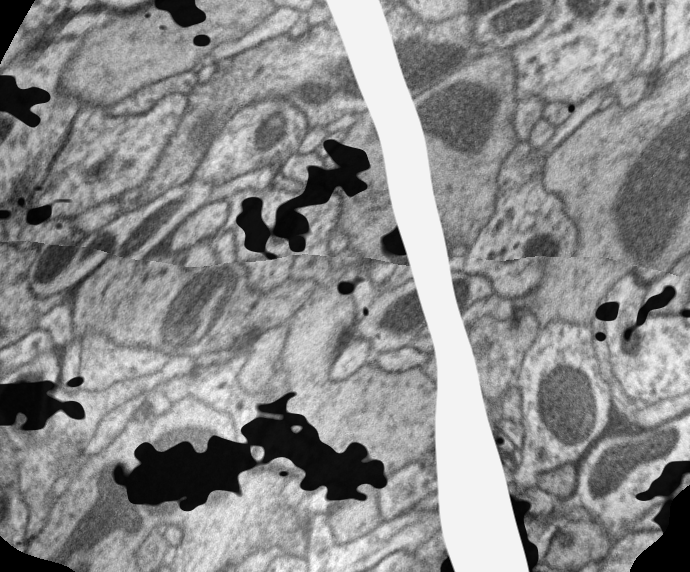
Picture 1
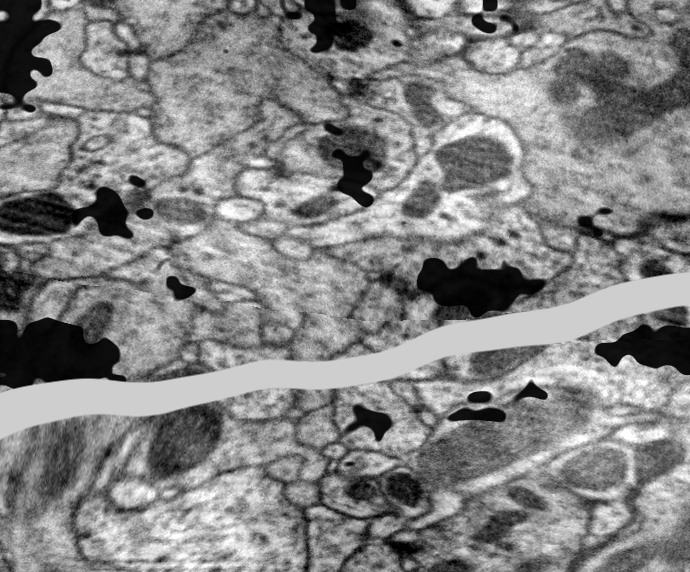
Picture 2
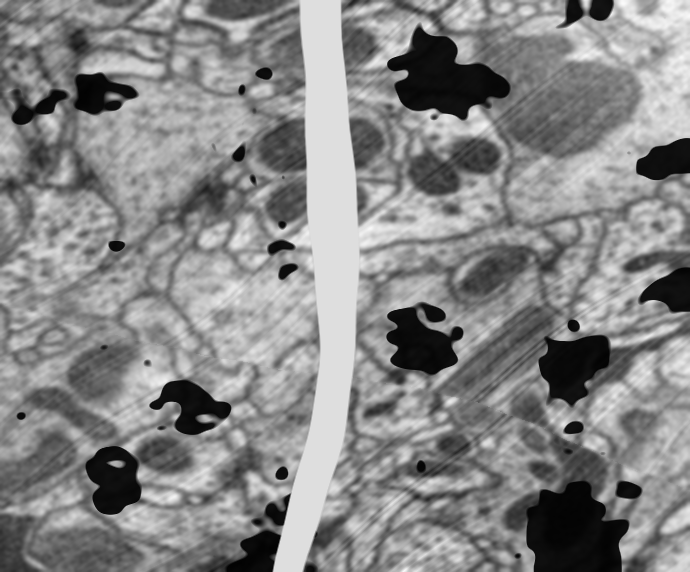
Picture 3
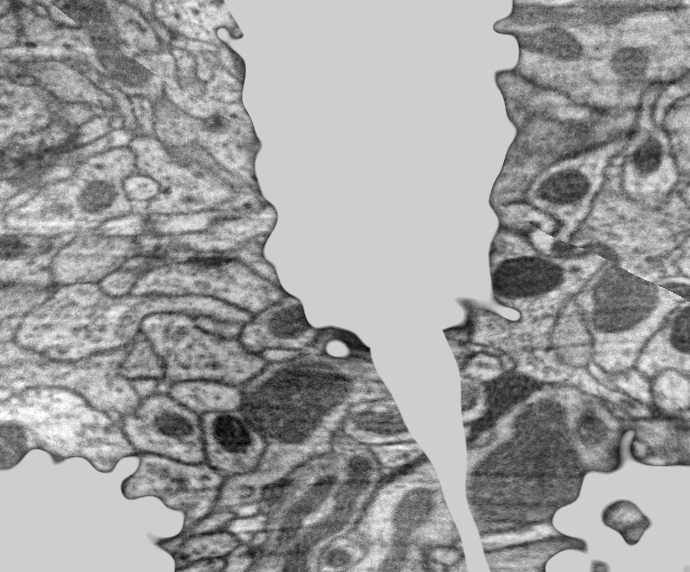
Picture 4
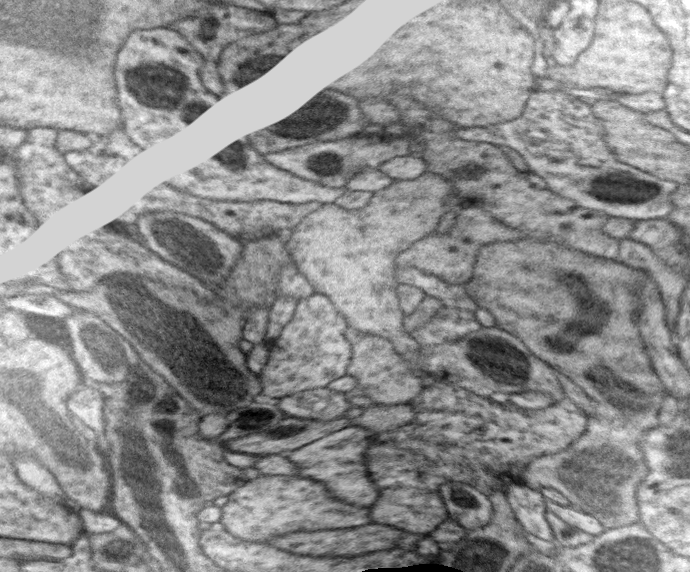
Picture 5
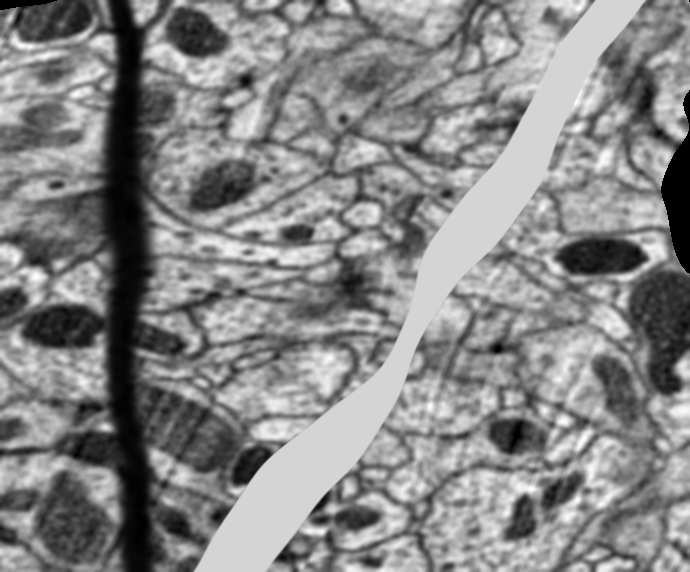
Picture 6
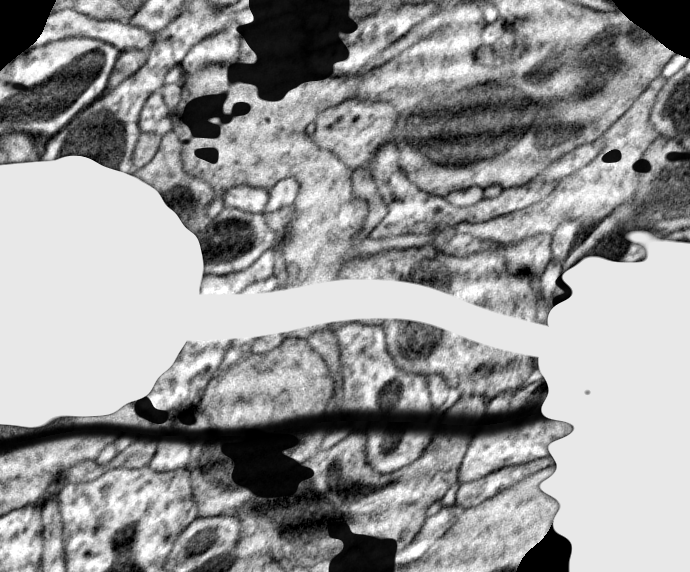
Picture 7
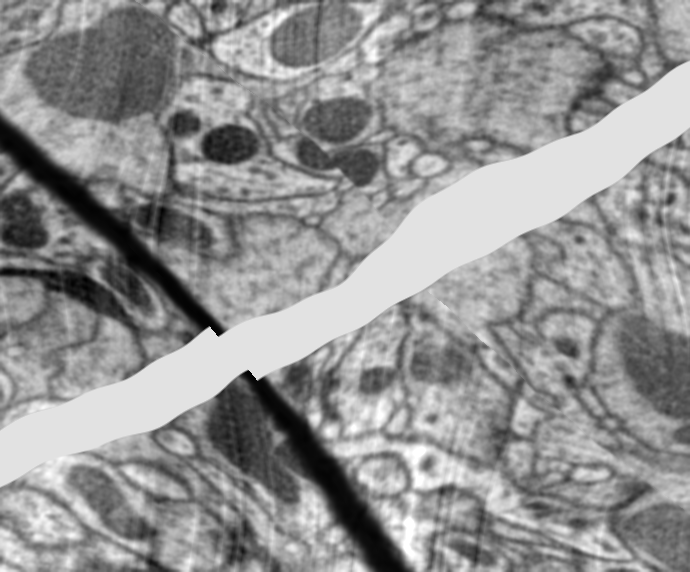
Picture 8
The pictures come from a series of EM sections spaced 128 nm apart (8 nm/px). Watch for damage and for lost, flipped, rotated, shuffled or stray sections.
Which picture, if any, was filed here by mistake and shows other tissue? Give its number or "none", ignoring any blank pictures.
none

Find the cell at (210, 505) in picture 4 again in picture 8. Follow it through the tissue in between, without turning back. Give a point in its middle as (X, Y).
(412, 538)

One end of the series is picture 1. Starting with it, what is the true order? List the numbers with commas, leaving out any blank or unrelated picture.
1, 7, 8, 3, 5, 2, 6, 4

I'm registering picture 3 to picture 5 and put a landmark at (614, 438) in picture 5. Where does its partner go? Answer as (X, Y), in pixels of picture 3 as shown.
(55, 518)

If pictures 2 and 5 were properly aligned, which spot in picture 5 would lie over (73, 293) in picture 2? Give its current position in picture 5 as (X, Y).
(614, 271)

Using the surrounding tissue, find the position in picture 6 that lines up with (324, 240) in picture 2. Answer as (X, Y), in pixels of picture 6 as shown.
(282, 262)

